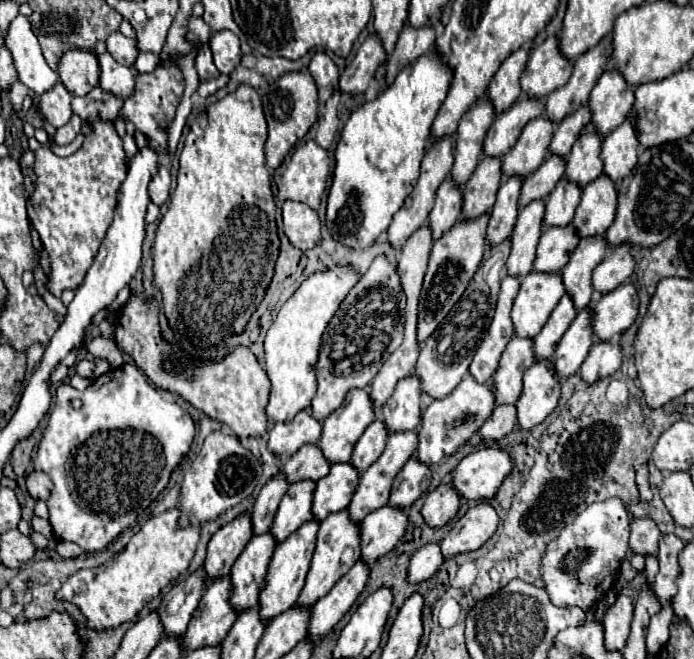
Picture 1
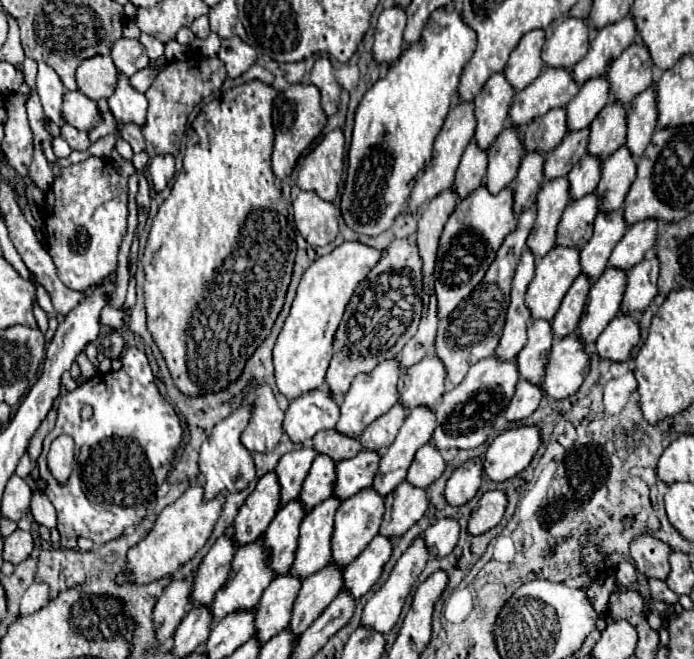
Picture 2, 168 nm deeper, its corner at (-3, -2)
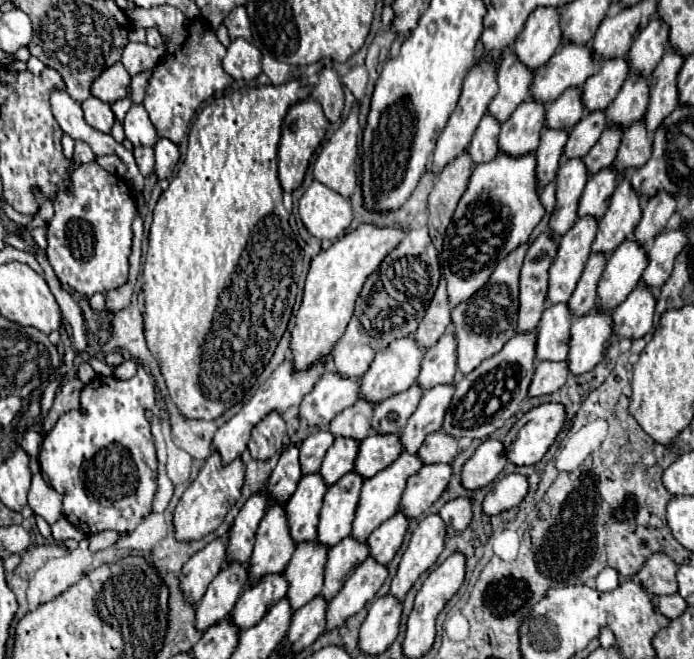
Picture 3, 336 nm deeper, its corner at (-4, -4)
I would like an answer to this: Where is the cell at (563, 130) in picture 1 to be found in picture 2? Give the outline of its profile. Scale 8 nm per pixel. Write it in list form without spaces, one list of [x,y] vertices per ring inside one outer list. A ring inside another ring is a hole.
[[[595,77],[585,81],[581,91],[567,105],[569,129],[577,131],[589,127],[591,121],[597,117],[597,113],[607,105],[609,95],[611,91],[609,91],[607,77]]]

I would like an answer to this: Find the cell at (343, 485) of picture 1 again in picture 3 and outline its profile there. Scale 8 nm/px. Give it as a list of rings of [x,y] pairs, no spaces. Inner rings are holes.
[[[370,435],[358,447],[358,457],[354,463],[354,473],[362,479],[374,477],[378,471],[386,469],[398,459],[402,445],[396,435]]]

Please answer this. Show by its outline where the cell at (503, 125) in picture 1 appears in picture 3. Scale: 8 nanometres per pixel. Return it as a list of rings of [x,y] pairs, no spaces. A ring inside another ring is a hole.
[[[562,43],[560,49],[548,59],[548,63],[534,71],[530,99],[538,103],[550,103],[566,89],[582,87],[586,79],[598,71],[600,63],[592,59],[588,45]]]

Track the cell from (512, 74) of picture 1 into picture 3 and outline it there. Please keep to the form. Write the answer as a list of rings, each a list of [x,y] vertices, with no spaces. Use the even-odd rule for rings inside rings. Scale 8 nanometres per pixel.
[[[540,7],[530,15],[524,31],[516,37],[514,43],[514,53],[518,59],[530,69],[542,67],[554,55],[554,51],[562,43],[562,33],[560,33],[560,21],[558,21],[558,11],[552,7]]]

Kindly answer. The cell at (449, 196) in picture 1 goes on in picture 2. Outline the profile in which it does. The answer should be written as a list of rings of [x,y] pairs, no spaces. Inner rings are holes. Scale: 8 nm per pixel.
[[[471,141],[463,153],[463,159],[459,163],[457,175],[455,175],[455,191],[463,199],[473,189],[477,189],[485,179],[487,169],[487,151],[479,149],[475,141]]]

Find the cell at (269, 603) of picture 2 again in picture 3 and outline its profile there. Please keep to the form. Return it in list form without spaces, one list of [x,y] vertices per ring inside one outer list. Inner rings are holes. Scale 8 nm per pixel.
[[[302,543],[284,569],[284,577],[288,581],[286,599],[292,611],[304,607],[310,599],[314,599],[322,589],[322,571],[326,563],[326,547],[318,547],[318,543]]]

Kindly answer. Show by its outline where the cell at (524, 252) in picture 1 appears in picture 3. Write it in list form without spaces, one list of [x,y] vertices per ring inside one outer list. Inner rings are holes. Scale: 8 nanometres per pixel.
[[[564,159],[556,175],[556,209],[550,217],[550,237],[560,239],[574,223],[582,189],[588,181],[588,173],[582,159]]]

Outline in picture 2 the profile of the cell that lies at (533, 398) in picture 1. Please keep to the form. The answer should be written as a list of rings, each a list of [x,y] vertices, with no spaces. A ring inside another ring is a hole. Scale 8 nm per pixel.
[[[577,333],[557,339],[541,381],[543,393],[553,399],[575,395],[589,373],[589,353],[585,351]]]

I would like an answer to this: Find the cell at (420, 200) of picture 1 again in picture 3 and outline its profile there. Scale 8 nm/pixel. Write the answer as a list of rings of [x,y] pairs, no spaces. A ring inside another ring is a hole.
[[[498,61],[476,63],[470,69],[470,73],[466,75],[458,107],[454,109],[454,113],[450,115],[444,131],[438,137],[438,143],[436,143],[436,149],[434,149],[434,155],[432,155],[432,163],[430,163],[430,171],[432,173],[440,173],[448,163],[452,163],[456,157],[460,157],[466,151],[466,147],[470,145],[470,139],[472,139],[472,135],[474,135],[482,115],[486,113],[488,103],[494,99],[494,95],[498,91],[498,85],[496,85],[496,65],[498,65]]]

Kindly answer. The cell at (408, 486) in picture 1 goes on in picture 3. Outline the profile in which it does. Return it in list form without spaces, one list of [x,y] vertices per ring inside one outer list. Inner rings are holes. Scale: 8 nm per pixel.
[[[436,431],[426,437],[424,445],[418,449],[418,457],[422,465],[438,465],[438,463],[452,463],[456,457],[456,439],[450,439],[444,431]]]

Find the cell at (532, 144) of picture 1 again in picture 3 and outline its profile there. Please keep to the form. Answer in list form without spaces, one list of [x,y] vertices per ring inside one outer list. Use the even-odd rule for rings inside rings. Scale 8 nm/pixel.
[[[568,89],[558,99],[546,105],[546,127],[548,129],[572,129],[582,119],[580,91]]]

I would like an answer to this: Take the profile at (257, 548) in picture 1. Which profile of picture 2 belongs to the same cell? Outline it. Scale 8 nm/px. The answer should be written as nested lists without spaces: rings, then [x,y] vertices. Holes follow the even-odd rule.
[[[297,499],[285,503],[271,525],[265,531],[265,545],[273,549],[273,561],[271,567],[277,575],[287,573],[289,565],[293,565],[293,553],[297,551],[297,529],[305,517],[307,509],[305,505]]]

